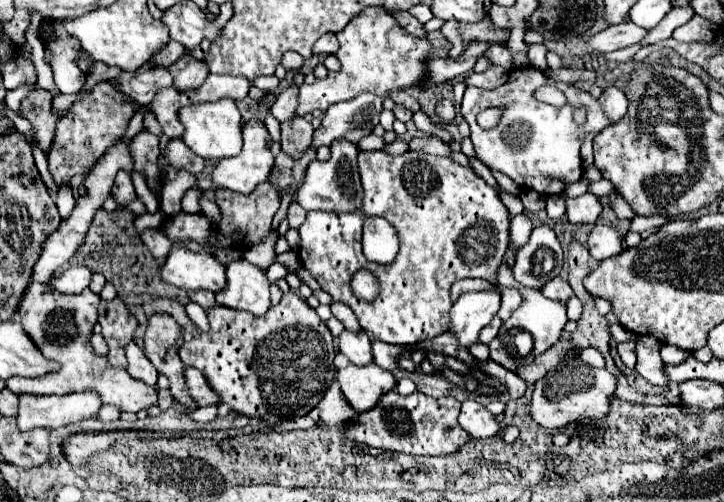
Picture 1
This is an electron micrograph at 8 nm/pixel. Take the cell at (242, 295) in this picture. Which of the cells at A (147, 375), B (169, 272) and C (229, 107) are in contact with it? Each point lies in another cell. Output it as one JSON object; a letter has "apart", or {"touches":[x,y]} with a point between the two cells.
{"A":"apart","B":{"touches":[224,280]},"C":"apart"}

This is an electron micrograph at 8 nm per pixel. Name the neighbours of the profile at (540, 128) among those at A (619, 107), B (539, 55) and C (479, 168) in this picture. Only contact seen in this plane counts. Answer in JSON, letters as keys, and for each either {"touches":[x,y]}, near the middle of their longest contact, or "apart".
{"A":{"touches":[600,106]},"B":{"touches":[536,68]},"C":{"touches":[484,164]}}

